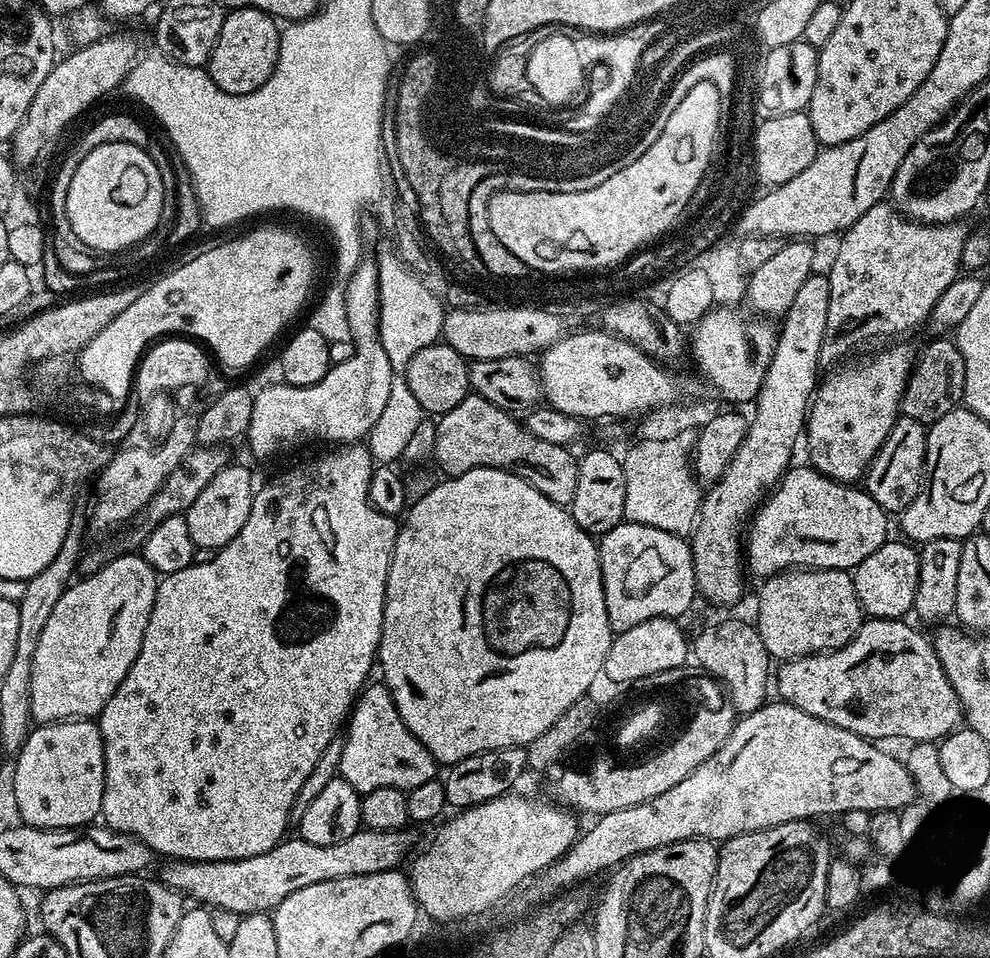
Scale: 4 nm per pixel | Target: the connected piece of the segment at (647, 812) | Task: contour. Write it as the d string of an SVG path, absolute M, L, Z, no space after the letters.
M765 702L758 710L741 715L733 723L732 732L722 747L706 758L702 766L682 778L678 786L666 790L666 794L658 794L658 798L650 798L650 802L601 816L589 832L581 831L566 852L527 881L523 892L525 902L532 904L528 906L539 905L545 898L579 885L584 882L580 880L596 875L603 868L615 869L637 852L649 852L679 840L723 842L732 836L766 830L791 820L811 821L812 816L839 817L850 810L871 813L891 808L899 810L917 799L914 782L899 755L891 756L880 749L883 747L879 743L842 730L842 726L822 722L822 718L814 718L814 714L806 714L806 710L798 710L793 704L772 703Z

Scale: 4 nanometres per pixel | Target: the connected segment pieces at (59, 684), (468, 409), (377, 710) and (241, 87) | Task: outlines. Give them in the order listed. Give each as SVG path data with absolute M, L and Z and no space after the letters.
M143 555L116 556L113 560L111 557L97 572L89 572L80 579L84 580L69 583L62 598L58 598L42 630L42 638L38 638L38 650L34 650L30 710L37 725L99 717L122 678L126 678L134 658L138 658L146 622L154 606L158 573L144 560Z
M469 394L466 398L462 398L462 402L458 402L458 406L454 406L454 410L443 413L435 421L435 425L436 437L431 455L436 458L436 464L444 471L445 477L461 476L475 468L501 468L530 482L530 486L546 494L550 502L571 505L574 490L578 490L577 457L575 455L572 457L568 448L554 446L554 442L545 442L543 438L534 438L534 434L530 434L530 430L526 430L513 413L494 406L494 402L486 402L486 398Z
M383 682L369 683L356 697L343 738L338 774L350 782L356 792L363 794L370 790L382 790L382 786L407 790L437 779L438 762L430 750L426 750L426 746L410 734L406 722L402 722L402 714L398 714L398 706L394 706L388 685Z
M234 8L225 15L212 58L206 65L210 78L226 94L250 94L274 74L280 53L281 29L267 12L257 8Z

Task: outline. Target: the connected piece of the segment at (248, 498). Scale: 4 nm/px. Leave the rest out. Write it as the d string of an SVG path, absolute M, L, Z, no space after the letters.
M229 463L223 468L194 498L188 511L183 513L186 526L190 528L190 538L197 548L211 548L219 550L225 548L233 538L246 526L246 518L250 518L250 506L254 495L254 483L252 484L252 472L244 464Z

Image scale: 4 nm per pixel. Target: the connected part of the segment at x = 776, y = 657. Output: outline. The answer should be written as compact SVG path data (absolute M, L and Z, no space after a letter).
M792 568L779 572L777 576L767 577L761 584L764 585L756 600L754 627L773 661L796 660L800 656L812 656L816 652L831 652L834 648L841 648L860 633L860 625L866 619L866 613L858 602L858 594L854 594L852 573L843 568Z

